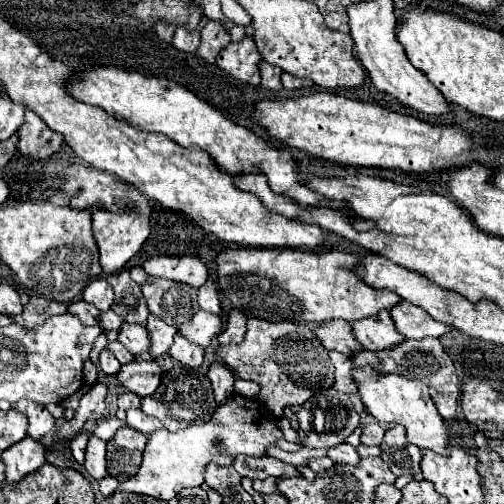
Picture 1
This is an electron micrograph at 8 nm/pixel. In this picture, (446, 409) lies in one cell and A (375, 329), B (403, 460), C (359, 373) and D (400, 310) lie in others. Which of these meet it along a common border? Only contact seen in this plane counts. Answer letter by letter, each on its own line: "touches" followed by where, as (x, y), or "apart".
A: touches (384, 349)
B: apart
C: touches (407, 378)
D: touches (422, 338)

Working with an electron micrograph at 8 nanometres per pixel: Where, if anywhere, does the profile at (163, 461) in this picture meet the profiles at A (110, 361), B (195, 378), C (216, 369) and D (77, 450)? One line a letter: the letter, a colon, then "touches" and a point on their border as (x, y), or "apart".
A: apart
B: touches (192, 424)
C: touches (226, 397)
D: apart

